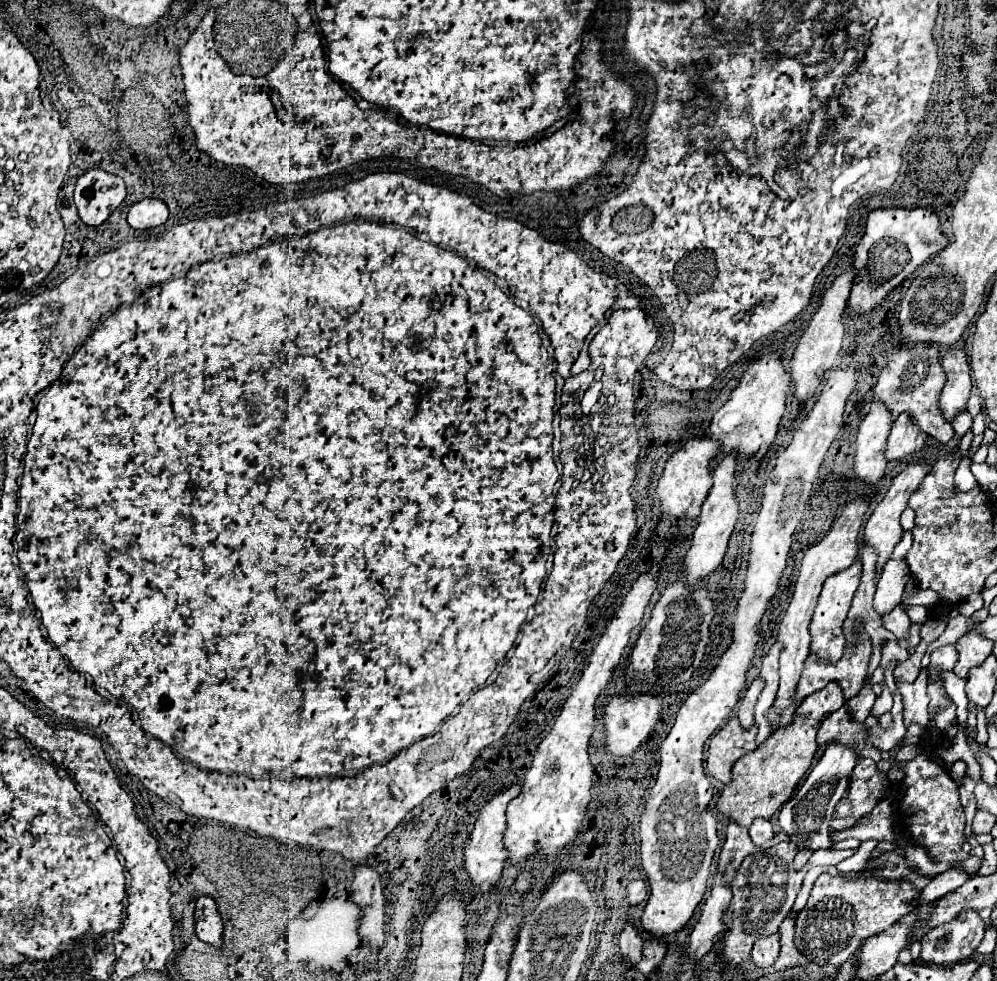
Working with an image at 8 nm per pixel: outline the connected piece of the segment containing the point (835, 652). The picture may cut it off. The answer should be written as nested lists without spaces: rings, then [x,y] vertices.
[[[855,561],[849,569],[833,573],[825,579],[823,583],[823,591],[819,595],[819,603],[815,607],[815,615],[811,621],[811,651],[815,651],[815,655],[819,655],[819,659],[827,659],[827,661],[839,661],[843,651],[845,651],[845,635],[843,635],[843,621],[847,617],[851,599],[859,587],[859,579],[861,579],[861,561]]]

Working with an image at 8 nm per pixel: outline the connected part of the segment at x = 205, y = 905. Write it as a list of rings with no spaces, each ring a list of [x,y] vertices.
[[[199,897],[195,909],[195,935],[207,945],[219,949],[223,945],[223,923],[211,897]]]

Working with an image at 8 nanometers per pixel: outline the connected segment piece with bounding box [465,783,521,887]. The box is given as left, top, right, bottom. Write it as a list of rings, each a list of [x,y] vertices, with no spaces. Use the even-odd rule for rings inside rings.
[[[515,783],[509,789],[505,789],[499,795],[495,795],[491,801],[487,801],[485,807],[479,811],[479,817],[475,821],[475,829],[473,829],[471,839],[469,839],[469,845],[465,849],[465,869],[467,869],[471,881],[477,887],[481,883],[495,885],[499,881],[499,877],[501,877],[501,869],[503,869],[503,863],[507,859],[507,849],[503,847],[503,831],[507,829],[505,809],[507,809],[509,801],[519,795],[519,791],[521,791],[521,785]]]

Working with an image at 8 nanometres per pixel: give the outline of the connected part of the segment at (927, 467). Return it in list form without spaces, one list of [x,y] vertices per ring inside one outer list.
[[[919,461],[919,463],[907,465],[907,467],[893,479],[893,483],[891,483],[889,491],[885,493],[883,501],[875,507],[873,515],[869,517],[869,521],[867,521],[867,525],[865,525],[865,543],[871,545],[871,547],[875,547],[875,551],[879,553],[879,563],[877,563],[877,567],[883,567],[883,565],[887,563],[887,559],[889,559],[893,547],[901,541],[901,533],[903,533],[903,531],[901,531],[901,525],[899,525],[899,517],[901,517],[901,513],[907,509],[907,499],[911,497],[911,493],[915,491],[915,487],[919,487],[919,483],[925,479],[925,475],[927,475],[929,471],[931,471],[931,463],[927,463],[927,461]]]

